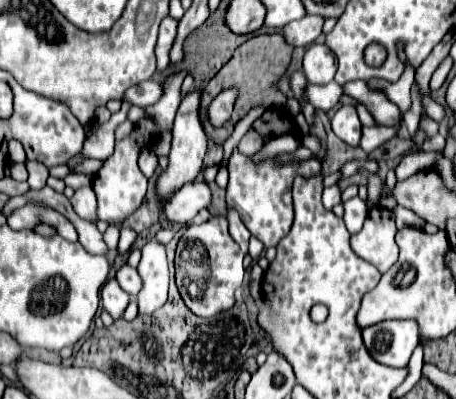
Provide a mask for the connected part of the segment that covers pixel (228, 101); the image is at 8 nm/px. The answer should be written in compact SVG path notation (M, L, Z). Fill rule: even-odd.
M233 89L223 91L215 97L215 101L209 105L209 121L215 127L221 127L225 121L229 121L231 111L233 111L233 101L235 101L235 93Z

